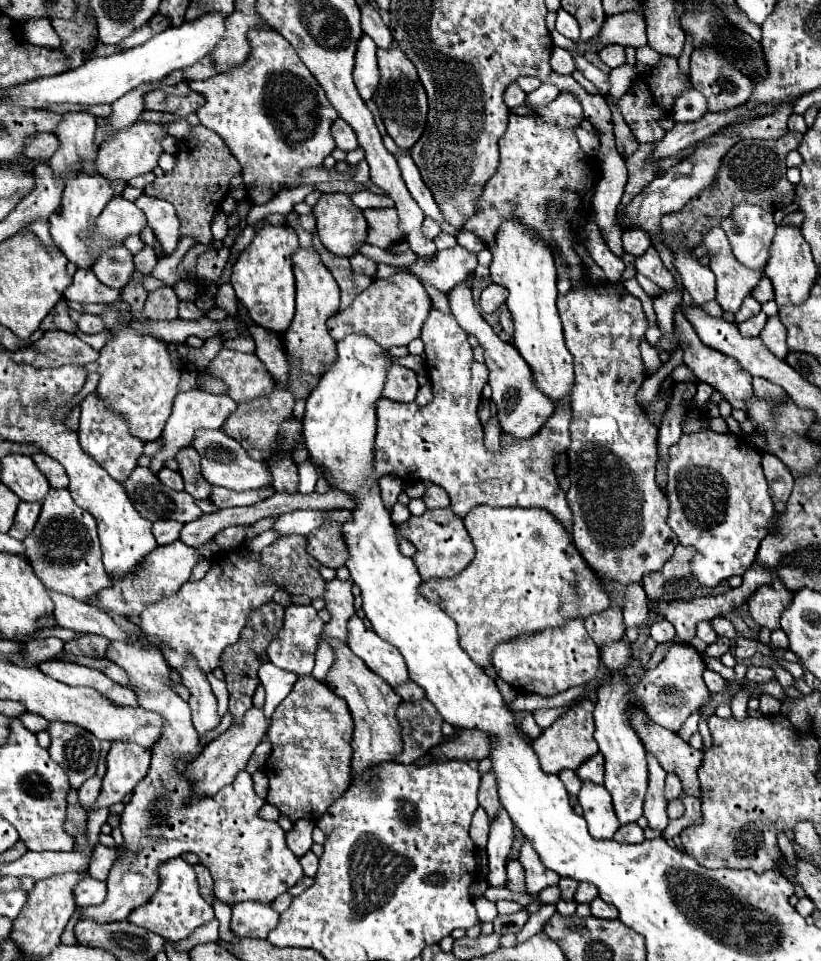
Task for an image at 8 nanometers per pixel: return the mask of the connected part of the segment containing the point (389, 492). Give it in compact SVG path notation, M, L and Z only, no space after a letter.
M386 475L380 479L380 493L382 493L382 501L384 501L384 507L390 511L394 505L396 505L396 499L398 495L404 491L404 483L398 479L398 477L392 477L392 475Z

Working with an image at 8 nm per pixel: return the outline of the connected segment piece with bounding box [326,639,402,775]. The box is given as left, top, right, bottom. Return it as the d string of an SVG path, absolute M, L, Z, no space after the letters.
M334 641L330 643L336 653L336 663L328 671L328 685L332 691L342 697L348 703L350 715L354 719L354 735L352 735L352 771L356 775L362 775L364 771L380 765L380 763L392 763L402 753L402 733L400 723L396 719L396 709L402 703L398 693L376 673L372 673L350 649L348 645Z

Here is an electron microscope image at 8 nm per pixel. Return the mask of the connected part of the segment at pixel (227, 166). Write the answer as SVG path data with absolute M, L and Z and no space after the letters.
M198 123L184 139L178 141L176 165L172 173L164 173L164 177L154 179L152 185L144 189L144 193L150 197L170 201L176 209L182 209L180 237L194 237L196 243L210 245L212 219L220 211L220 203L230 191L230 181L238 175L240 175L240 163L234 159L224 141L214 131Z

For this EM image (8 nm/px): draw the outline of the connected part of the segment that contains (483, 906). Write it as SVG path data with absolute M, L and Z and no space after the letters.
M483 896L477 897L473 901L479 920L482 923L493 922L498 916L496 903L487 900Z

